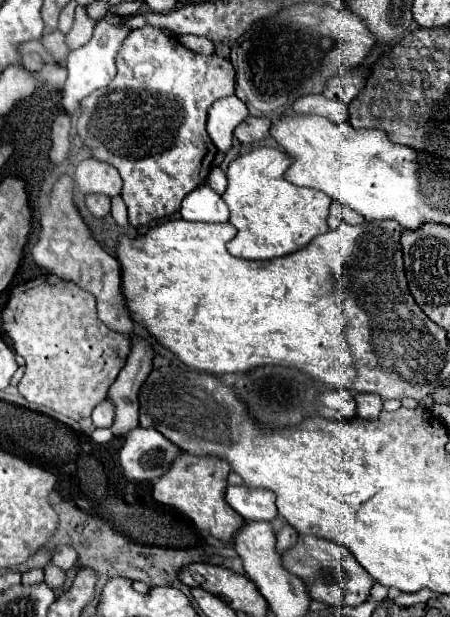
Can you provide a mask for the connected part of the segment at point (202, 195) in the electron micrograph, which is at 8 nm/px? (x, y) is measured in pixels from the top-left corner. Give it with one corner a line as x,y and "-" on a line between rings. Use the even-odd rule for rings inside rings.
207,184
197,186
181,204
181,216
189,222
229,222
229,210
223,198
211,190

